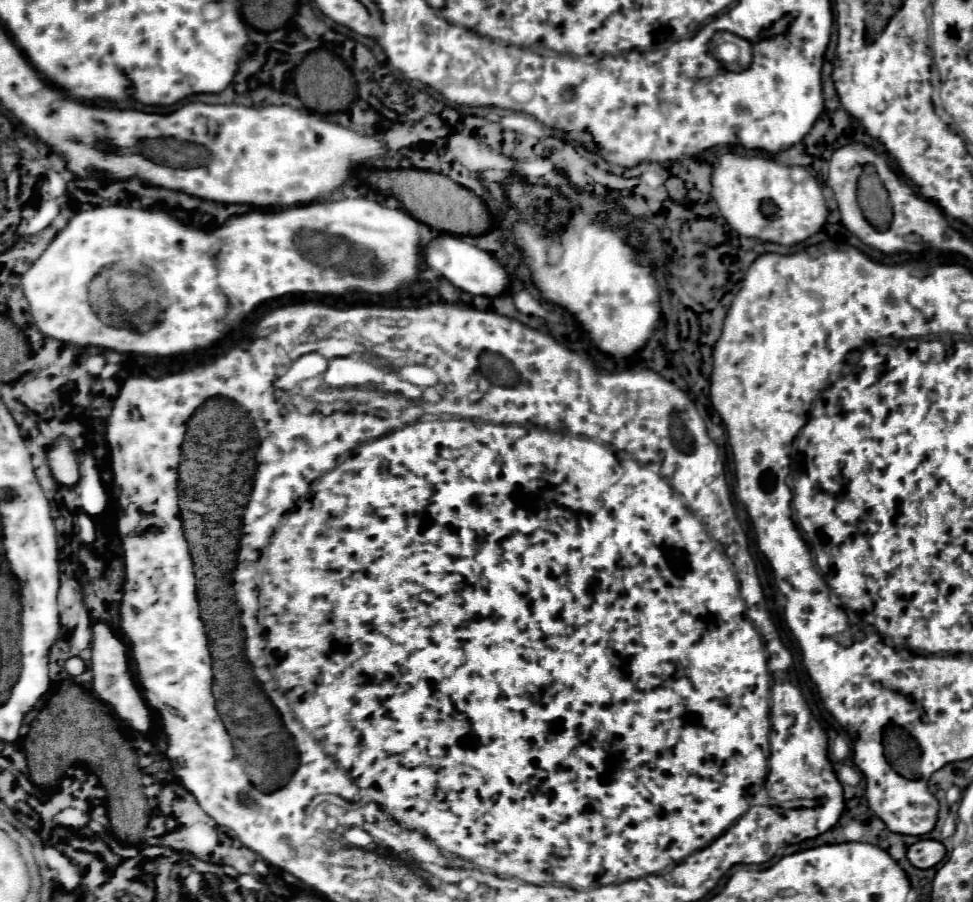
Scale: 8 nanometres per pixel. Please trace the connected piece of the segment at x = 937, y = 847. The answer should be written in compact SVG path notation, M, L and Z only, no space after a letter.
M921 839L907 849L907 859L911 861L911 865L919 869L935 867L943 857L945 857L945 847L935 839Z

